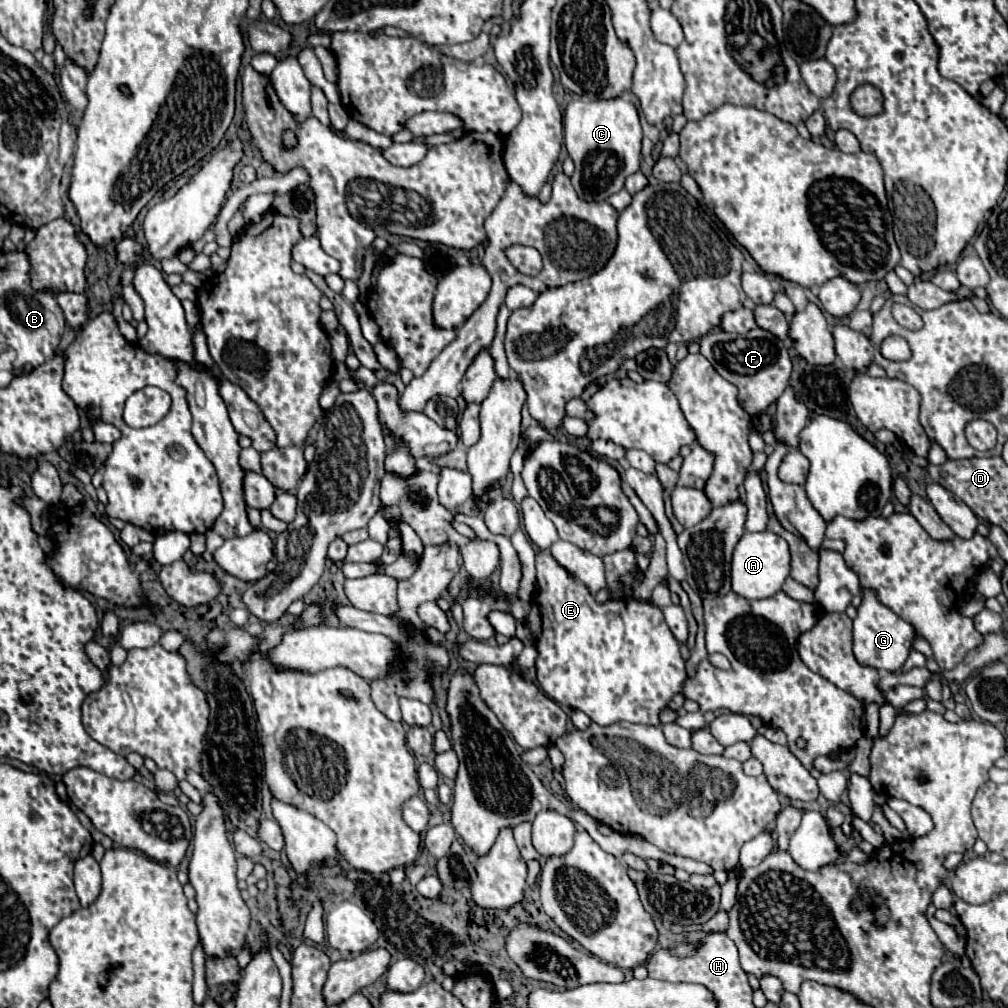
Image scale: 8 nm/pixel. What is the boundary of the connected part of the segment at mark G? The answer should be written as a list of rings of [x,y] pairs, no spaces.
[[[863,588],[861,592],[861,606],[857,608],[857,618],[853,620],[853,652],[855,658],[865,664],[873,666],[877,670],[889,670],[895,672],[903,666],[907,660],[913,642],[919,638],[915,634],[913,624],[905,622],[901,616],[897,616],[893,610],[889,610],[877,596],[873,588]]]

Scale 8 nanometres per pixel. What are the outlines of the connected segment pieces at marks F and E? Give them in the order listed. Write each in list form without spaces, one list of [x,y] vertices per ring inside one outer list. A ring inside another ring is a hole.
[[[753,328],[751,332],[747,332],[745,336],[737,336],[735,340],[731,340],[729,332],[713,330],[705,334],[699,344],[701,344],[701,354],[705,354],[709,362],[713,362],[715,370],[725,380],[733,382],[739,388],[739,394],[745,400],[749,414],[761,412],[771,402],[775,402],[789,382],[791,368],[793,368],[789,350],[783,344],[783,340],[771,334],[769,330]]]
[[[541,550],[537,554],[537,588],[525,622],[537,648],[537,680],[549,698],[585,712],[599,726],[609,726],[621,720],[645,722],[657,728],[663,726],[659,716],[671,698],[683,690],[687,672],[685,660],[679,654],[679,644],[669,632],[659,606],[637,598],[611,598],[599,604],[595,594],[565,570],[549,550]]]

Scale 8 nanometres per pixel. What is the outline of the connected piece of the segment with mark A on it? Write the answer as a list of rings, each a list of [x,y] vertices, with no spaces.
[[[745,532],[741,542],[737,544],[737,550],[733,552],[731,562],[731,584],[733,592],[741,594],[749,600],[759,600],[773,596],[781,590],[785,578],[791,572],[791,554],[789,544],[775,532]]]

